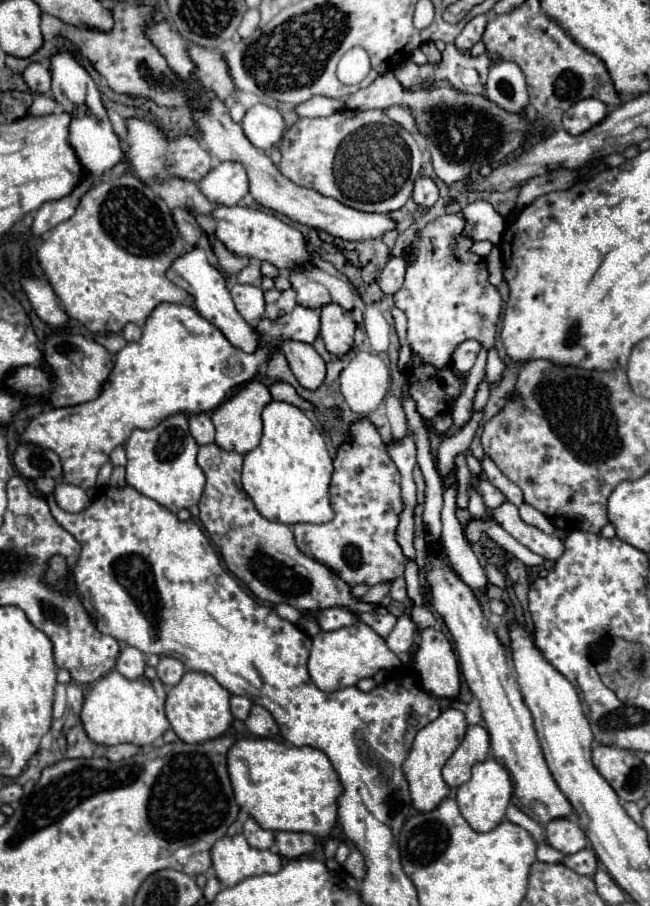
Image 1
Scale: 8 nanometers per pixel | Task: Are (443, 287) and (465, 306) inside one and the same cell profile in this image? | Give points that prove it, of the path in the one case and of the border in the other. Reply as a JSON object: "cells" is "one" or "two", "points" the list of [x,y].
{"cells":"one","points":[[462,298],[470,305]]}

